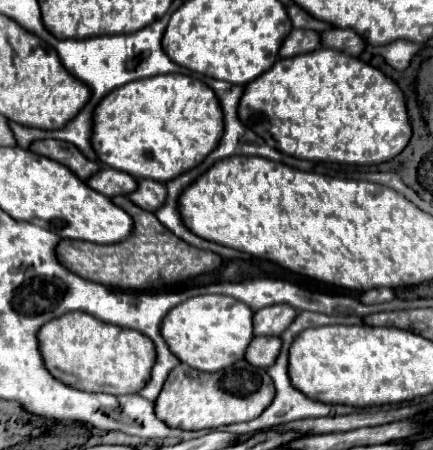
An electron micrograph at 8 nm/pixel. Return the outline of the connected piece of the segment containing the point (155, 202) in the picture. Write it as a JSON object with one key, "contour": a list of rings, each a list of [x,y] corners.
{"contour":[[[138,180],[136,192],[132,192],[128,198],[148,212],[156,212],[160,206],[164,206],[166,196],[168,196],[168,192],[166,192],[166,186],[162,182]]]}

